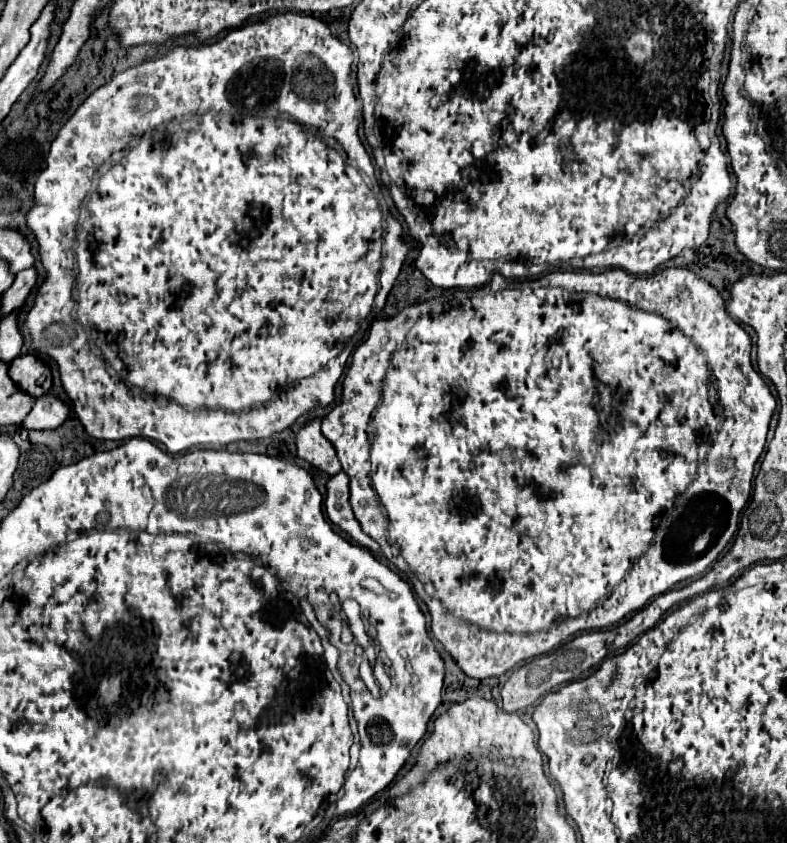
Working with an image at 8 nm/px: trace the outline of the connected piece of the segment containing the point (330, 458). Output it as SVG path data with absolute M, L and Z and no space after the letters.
M313 419L311 423L307 423L307 425L311 425L311 465L333 475L333 473L341 471L341 463L335 455L333 445L329 445L327 439L321 435L319 423L321 423L319 419Z

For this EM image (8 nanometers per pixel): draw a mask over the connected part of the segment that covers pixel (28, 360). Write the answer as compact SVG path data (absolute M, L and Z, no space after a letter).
M19 355L9 363L9 377L31 397L41 397L51 387L49 367L33 355Z

